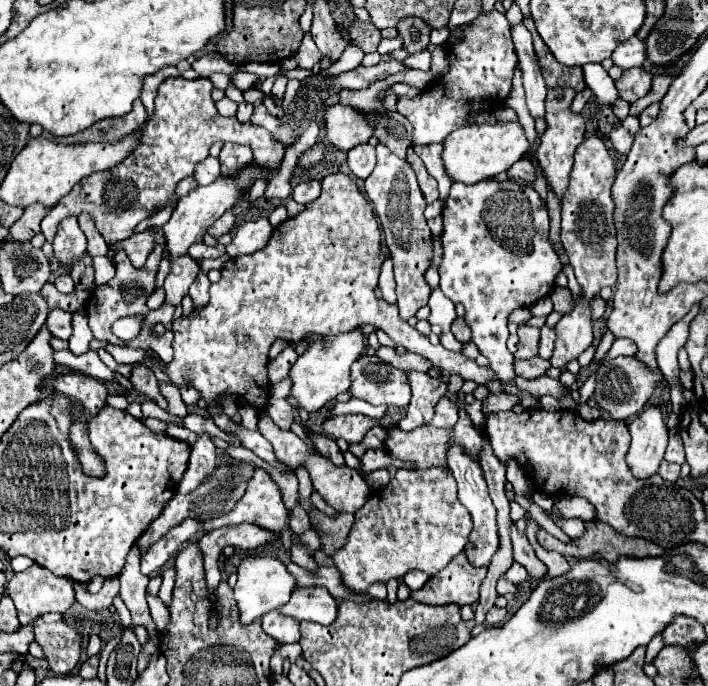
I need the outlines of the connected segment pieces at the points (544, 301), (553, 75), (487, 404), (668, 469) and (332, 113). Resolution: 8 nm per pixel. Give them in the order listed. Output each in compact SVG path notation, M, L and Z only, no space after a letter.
M550 296L540 298L540 300L538 300L536 304L532 304L528 310L530 310L532 316L542 316L542 318L546 318L546 316L552 312L552 300L550 300Z
M530 16L524 18L524 26L530 30L530 34L534 38L534 52L538 56L546 86L548 88L572 88L574 92L582 92L586 88L586 82L584 82L584 76L582 76L582 68L580 66L564 66L564 64L560 64L552 56L552 52L548 50L548 46L540 38L540 34L536 32L534 20Z
M502 392L502 394L490 394L490 396L482 402L482 412L488 416L488 414L492 414L492 412L512 410L516 402L518 402L518 398L516 398L516 396L506 396L506 392Z
M662 460L658 474L660 474L664 480L668 480L668 482L676 482L676 480L680 478L680 464L674 464L674 462L666 462L666 460Z
M334 104L326 110L324 126L326 126L326 140L342 152L348 152L354 146L368 142L374 130L374 122L370 118L342 104Z

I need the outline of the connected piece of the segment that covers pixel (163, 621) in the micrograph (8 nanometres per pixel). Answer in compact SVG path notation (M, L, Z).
M148 596L148 604L150 604L150 614L152 614L152 620L156 624L156 630L164 632L164 628L168 626L168 620L170 620L168 608L156 596Z

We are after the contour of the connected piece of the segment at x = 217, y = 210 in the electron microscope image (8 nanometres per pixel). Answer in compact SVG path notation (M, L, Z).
M250 166L244 172L240 172L238 176L234 176L234 178L220 176L210 186L198 186L190 194L182 196L178 200L178 204L176 204L176 210L174 210L172 218L162 226L164 238L166 238L166 256L170 260L178 258L178 256L184 256L192 244L202 242L208 226L212 226L214 220L218 220L226 210L230 210L238 202L238 198L242 196L242 192L250 190L250 186L256 180L256 172L258 172L258 168Z

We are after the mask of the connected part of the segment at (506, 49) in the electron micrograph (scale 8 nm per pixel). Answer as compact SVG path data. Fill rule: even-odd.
M498 10L478 16L470 26L466 26L460 38L452 40L452 48L448 48L448 60L450 72L444 74L438 82L432 82L428 90L420 92L414 98L398 98L396 110L414 126L414 144L442 142L456 128L468 126L472 114L494 110L494 106L506 102L516 68L516 54L506 16Z

